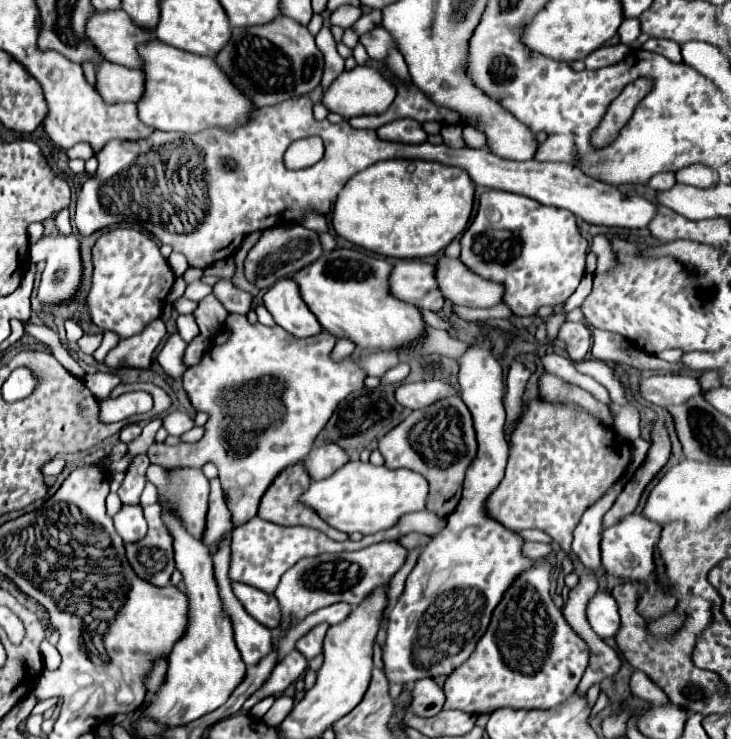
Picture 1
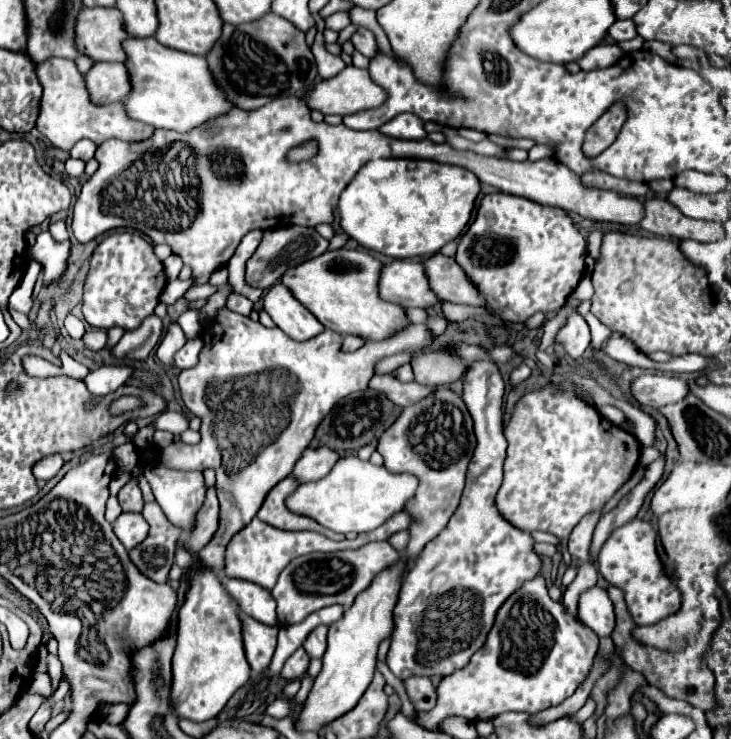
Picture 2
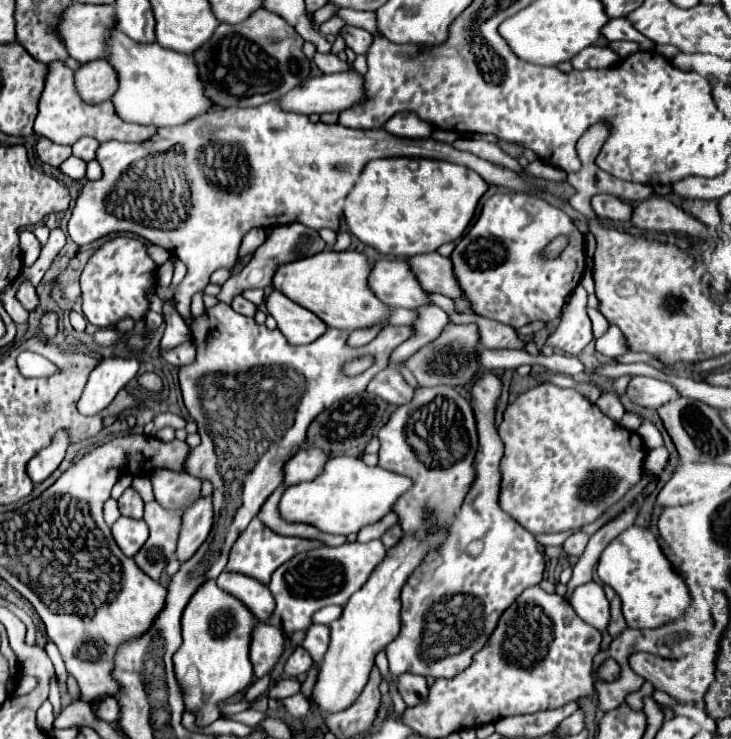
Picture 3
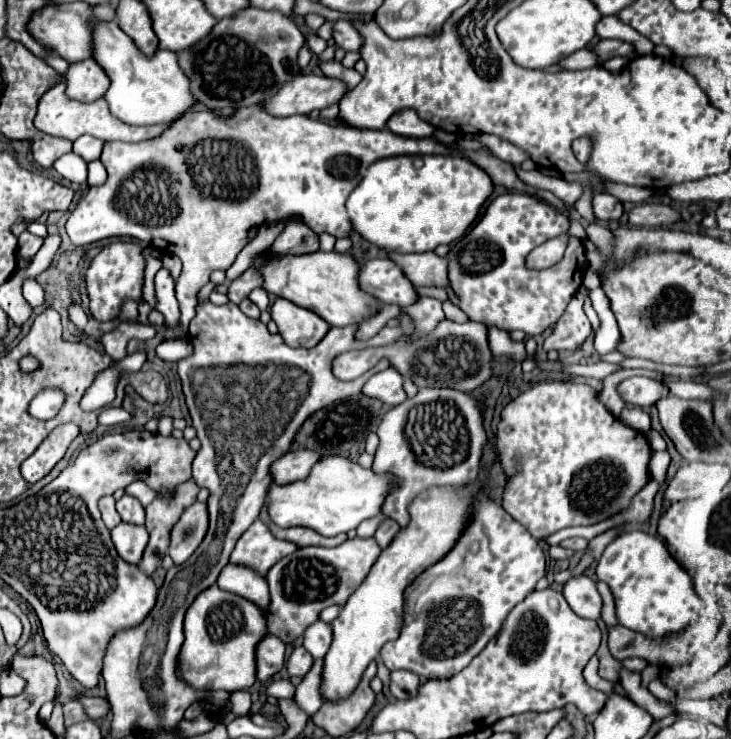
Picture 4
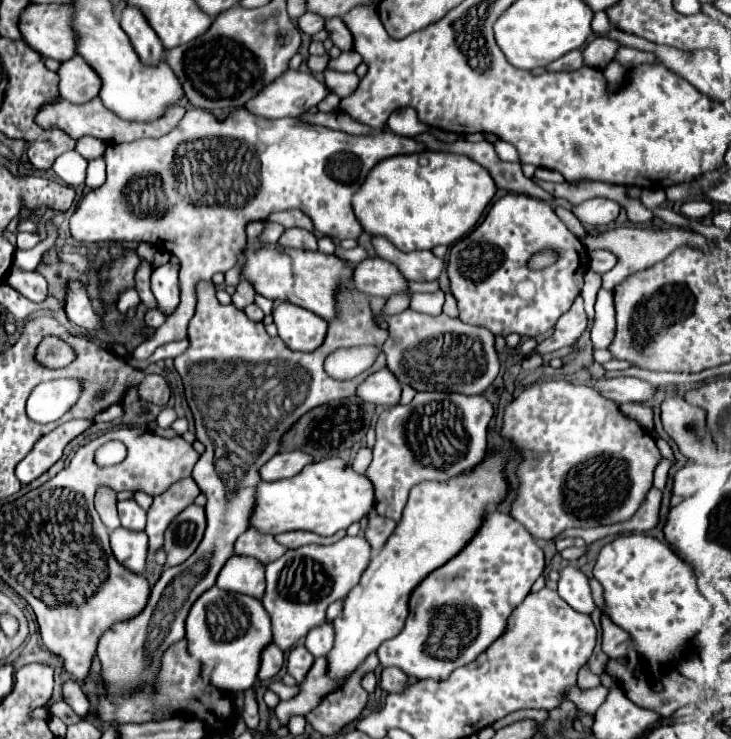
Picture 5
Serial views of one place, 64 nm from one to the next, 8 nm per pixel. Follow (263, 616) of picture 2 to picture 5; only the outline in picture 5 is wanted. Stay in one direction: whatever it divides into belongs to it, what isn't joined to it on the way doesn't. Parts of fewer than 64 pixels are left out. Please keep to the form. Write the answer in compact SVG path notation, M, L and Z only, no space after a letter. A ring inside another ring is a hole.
M230 556L216 586L222 590L232 590L240 594L248 594L254 598L262 598L264 594L264 566L252 556Z

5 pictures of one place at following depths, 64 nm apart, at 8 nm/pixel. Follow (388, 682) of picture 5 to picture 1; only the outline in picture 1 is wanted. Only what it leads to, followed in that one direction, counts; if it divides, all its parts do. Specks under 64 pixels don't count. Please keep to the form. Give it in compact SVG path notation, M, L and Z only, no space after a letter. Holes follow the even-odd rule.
M422 678L414 682L410 708L418 716L432 718L442 710L442 706L444 706L444 692L432 678Z

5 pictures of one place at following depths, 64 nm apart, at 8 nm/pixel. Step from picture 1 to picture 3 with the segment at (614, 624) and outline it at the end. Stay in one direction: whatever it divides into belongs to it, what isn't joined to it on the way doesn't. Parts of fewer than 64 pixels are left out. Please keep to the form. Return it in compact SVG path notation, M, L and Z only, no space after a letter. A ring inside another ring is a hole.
M586 582L576 586L570 596L570 606L584 622L592 624L600 632L608 628L608 600L600 584Z

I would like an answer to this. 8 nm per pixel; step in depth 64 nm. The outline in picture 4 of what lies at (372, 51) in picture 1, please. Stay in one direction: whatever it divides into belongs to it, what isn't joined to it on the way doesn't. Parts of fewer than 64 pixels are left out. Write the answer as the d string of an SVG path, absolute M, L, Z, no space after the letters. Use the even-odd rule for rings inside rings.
M336 20L334 22L334 34L332 34L332 38L344 50L358 52L360 44L362 44L360 34L356 30L352 30L352 24L348 20Z

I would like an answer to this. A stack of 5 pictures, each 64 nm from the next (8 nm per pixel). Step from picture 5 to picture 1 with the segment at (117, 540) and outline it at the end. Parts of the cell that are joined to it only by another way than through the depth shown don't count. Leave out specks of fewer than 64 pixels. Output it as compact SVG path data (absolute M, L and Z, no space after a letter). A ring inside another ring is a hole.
M122 506L122 510L114 516L114 526L126 544L142 540L148 530L140 506Z

